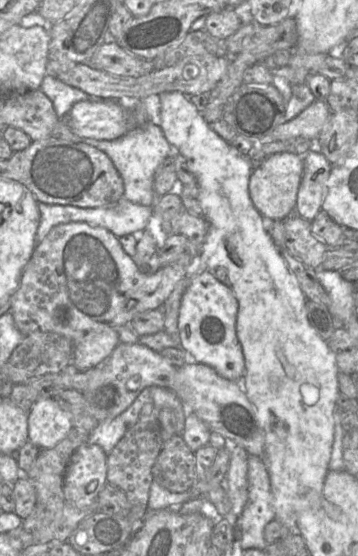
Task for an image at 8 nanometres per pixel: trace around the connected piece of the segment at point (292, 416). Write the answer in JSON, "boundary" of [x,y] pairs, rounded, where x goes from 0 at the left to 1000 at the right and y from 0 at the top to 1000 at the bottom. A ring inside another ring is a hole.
{"boundary":[[[472,164],[444,169],[444,174],[450,189],[444,227],[455,236],[461,248],[483,264],[483,270],[489,270],[494,277],[511,281],[520,286],[531,306],[547,317],[561,360],[564,390],[578,401],[578,421],[570,437],[561,442],[556,457],[531,469],[531,473],[520,480],[520,491],[514,498],[494,509],[494,513],[453,550],[458,563],[458,595],[480,606],[494,606],[497,568],[506,538],[517,522],[528,516],[542,500],[575,486],[598,486],[606,480],[628,482],[642,504],[642,516],[651,522],[656,534],[662,536],[668,550],[659,594],[665,612],[676,622],[684,647],[684,673],[676,683],[676,696],[687,707],[693,719],[715,732],[723,759],[740,777],[740,818],[735,827],[754,862],[768,935],[777,937],[785,944],[821,953],[830,951],[830,935],[835,923],[852,917],[891,917],[891,914],[897,912],[905,871],[913,851],[919,847],[919,833],[925,826],[927,800],[933,791],[933,737],[941,730],[941,719],[950,709],[944,689],[947,665],[939,655],[939,646],[916,617],[902,612],[863,583],[855,559],[858,536],[852,534],[830,505],[830,500],[799,477],[782,455],[782,448],[771,442],[754,421],[737,412],[735,388],[718,379],[698,358],[696,322],[707,302],[698,293],[696,273],[690,277],[670,277],[640,261],[640,255],[628,254],[612,243],[606,243],[578,225],[570,212],[545,194],[545,191],[531,183],[522,171],[494,164]]]}

